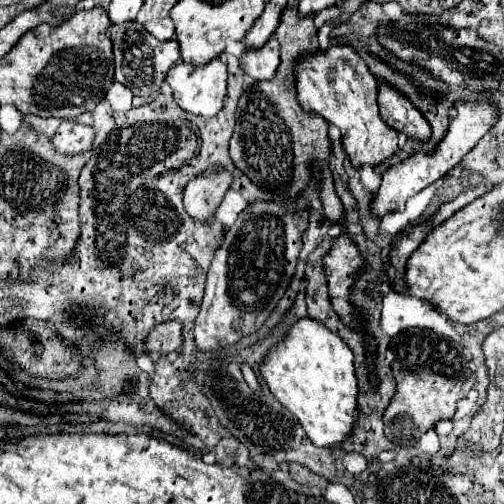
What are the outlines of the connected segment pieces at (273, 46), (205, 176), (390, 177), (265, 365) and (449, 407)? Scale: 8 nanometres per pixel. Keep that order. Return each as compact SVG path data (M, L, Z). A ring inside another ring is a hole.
M268 39L264 47L250 47L240 57L240 67L246 75L254 79L272 79L280 63L280 43L274 39Z
M216 169L212 173L202 173L196 179L192 179L184 191L184 207L186 211L198 219L206 221L210 219L216 209L220 207L228 187L232 183L232 177L224 169Z
M468 101L468 103L456 103L454 107L454 117L450 119L448 133L444 139L438 143L434 153L416 153L414 157L390 167L384 177L382 185L378 189L378 195L372 201L372 213L382 217L388 211L404 211L404 203L408 197L420 193L424 187L432 185L440 177L444 177L454 165L460 163L460 159L490 131L494 121L498 119L498 113L492 105L484 101Z
M310 317L294 321L286 331L286 337L262 359L260 375L272 395L296 415L316 447L332 447L344 441L352 431L358 413L354 355L350 347L322 323L316 323Z
M406 329L390 339L394 353L392 373L396 379L396 395L384 413L384 435L398 447L414 447L426 431L434 429L438 421L452 419L456 403L474 387L464 347L450 337L428 329Z

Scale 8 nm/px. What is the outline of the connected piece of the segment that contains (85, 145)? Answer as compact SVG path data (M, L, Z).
M62 121L56 135L52 137L52 143L56 151L64 155L78 155L92 149L94 141L94 129L90 125L80 125L76 121Z

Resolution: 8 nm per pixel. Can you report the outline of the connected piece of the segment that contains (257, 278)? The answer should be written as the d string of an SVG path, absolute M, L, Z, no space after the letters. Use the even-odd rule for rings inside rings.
M256 201L248 205L236 219L236 223L226 231L224 243L214 255L214 261L208 269L208 279L206 279L206 293L204 301L200 307L200 315L196 317L196 327L194 327L194 339L196 347L202 351L216 351L222 345L236 343L240 337L246 333L254 333L260 329L260 325L268 319L276 303L282 299L284 291L290 285L290 279L296 269L296 259L302 249L302 229L308 225L308 213L302 211L298 215L288 215L284 209L280 209L274 203L264 203Z

